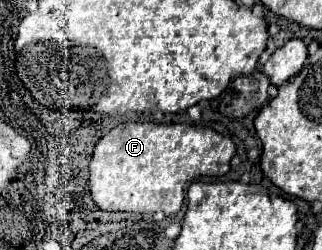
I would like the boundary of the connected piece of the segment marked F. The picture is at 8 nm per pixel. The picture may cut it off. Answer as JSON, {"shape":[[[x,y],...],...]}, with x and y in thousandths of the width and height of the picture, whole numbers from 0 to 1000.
{"shape":[[[444,484],[444,492],[376,492],[363,508],[351,508],[332,540],[320,540],[307,556],[307,572],[295,580],[295,604],[289,604],[289,628],[283,628],[283,652],[276,652],[276,732],[283,732],[283,788],[289,804],[307,820],[307,836],[320,844],[413,844],[413,852],[488,852],[488,844],[506,844],[512,860],[543,860],[562,828],[568,828],[568,772],[575,772],[575,748],[618,716],[618,708],[686,708],[711,684],[717,668],[717,636],[730,620],[730,572],[705,548],[693,548],[686,532],[674,532],[668,516],[655,508],[637,508],[637,500],[581,500],[581,492],[562,492],[562,500],[506,500],[506,492],[475,492],[475,484]]]}

